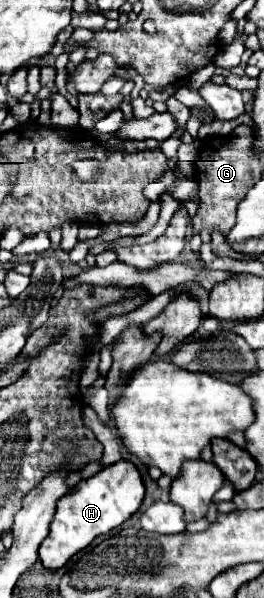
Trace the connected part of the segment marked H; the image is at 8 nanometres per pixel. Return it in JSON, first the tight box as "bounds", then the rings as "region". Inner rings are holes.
{"bounds":[40,460,144,570],"region":[[[120,460],[102,468],[98,474],[80,480],[68,494],[58,500],[58,508],[54,520],[50,524],[50,532],[40,544],[40,560],[46,568],[58,570],[62,568],[76,552],[84,550],[96,536],[110,532],[128,520],[142,504],[144,484],[140,472],[132,462]]]}

